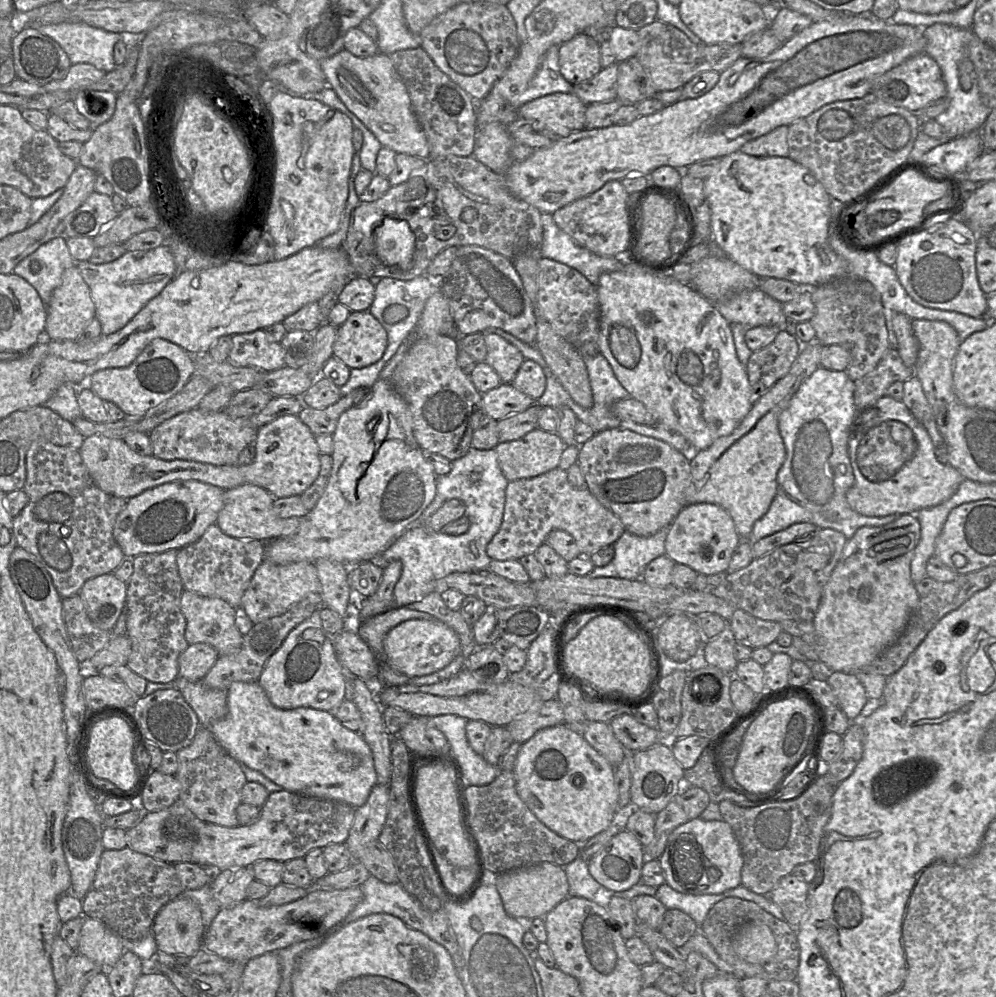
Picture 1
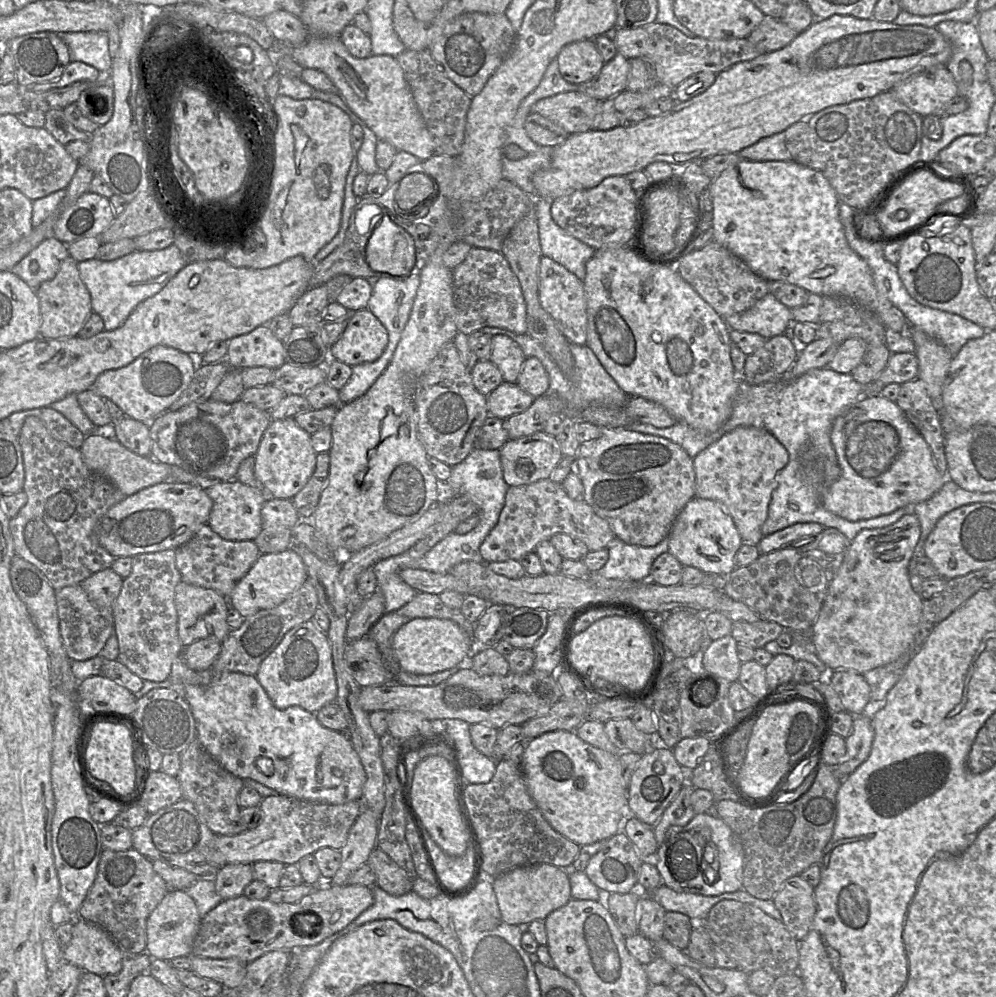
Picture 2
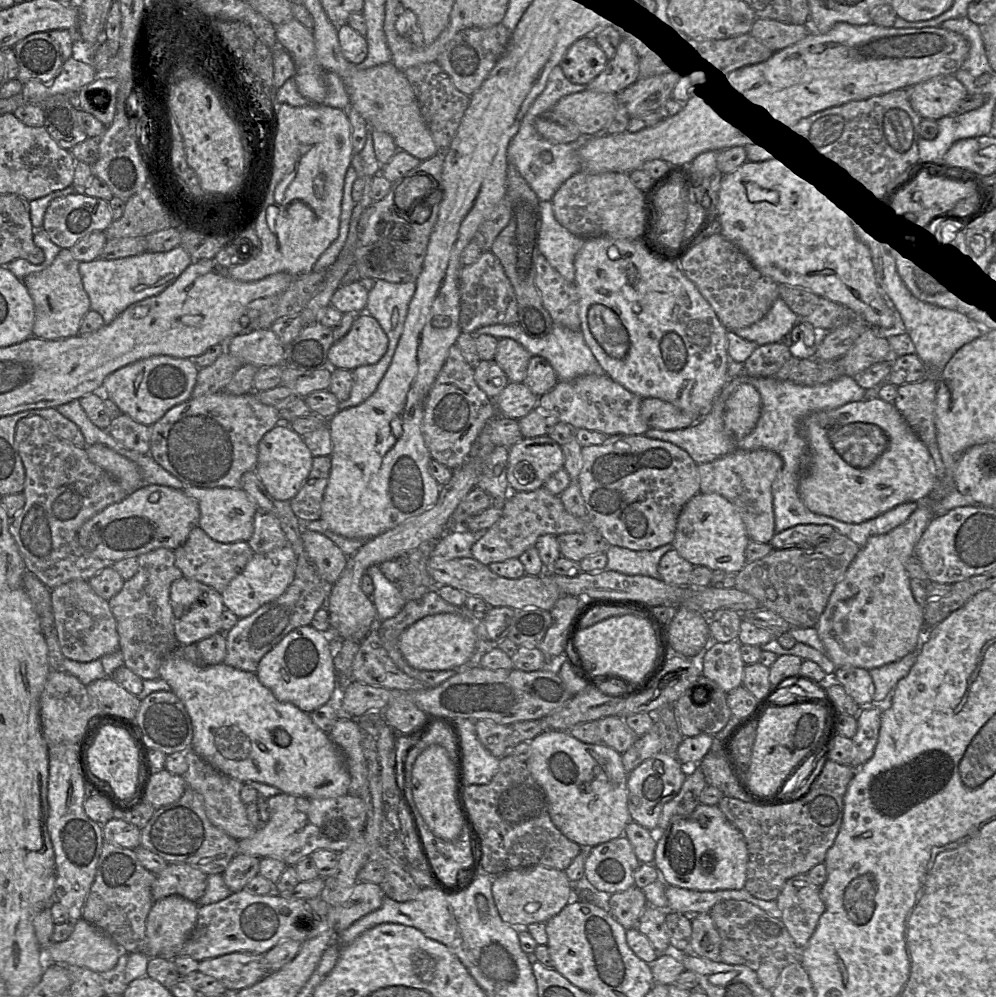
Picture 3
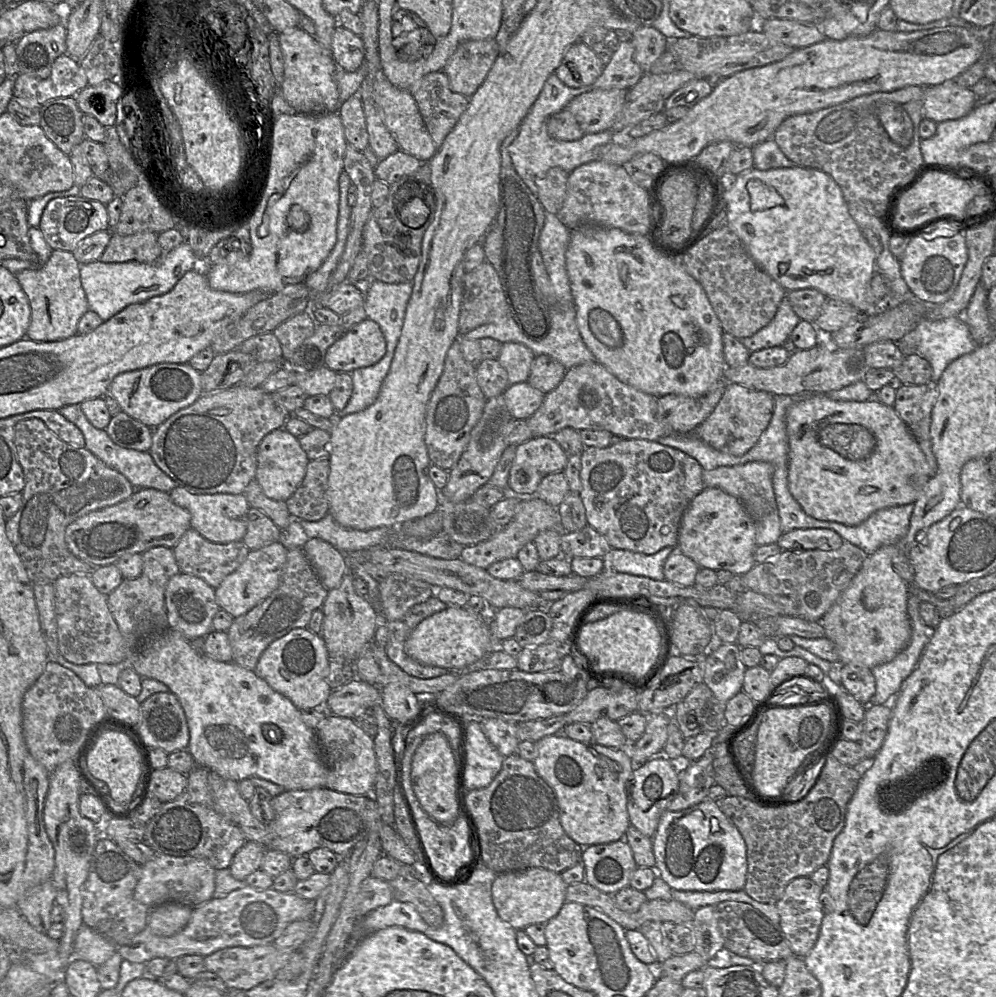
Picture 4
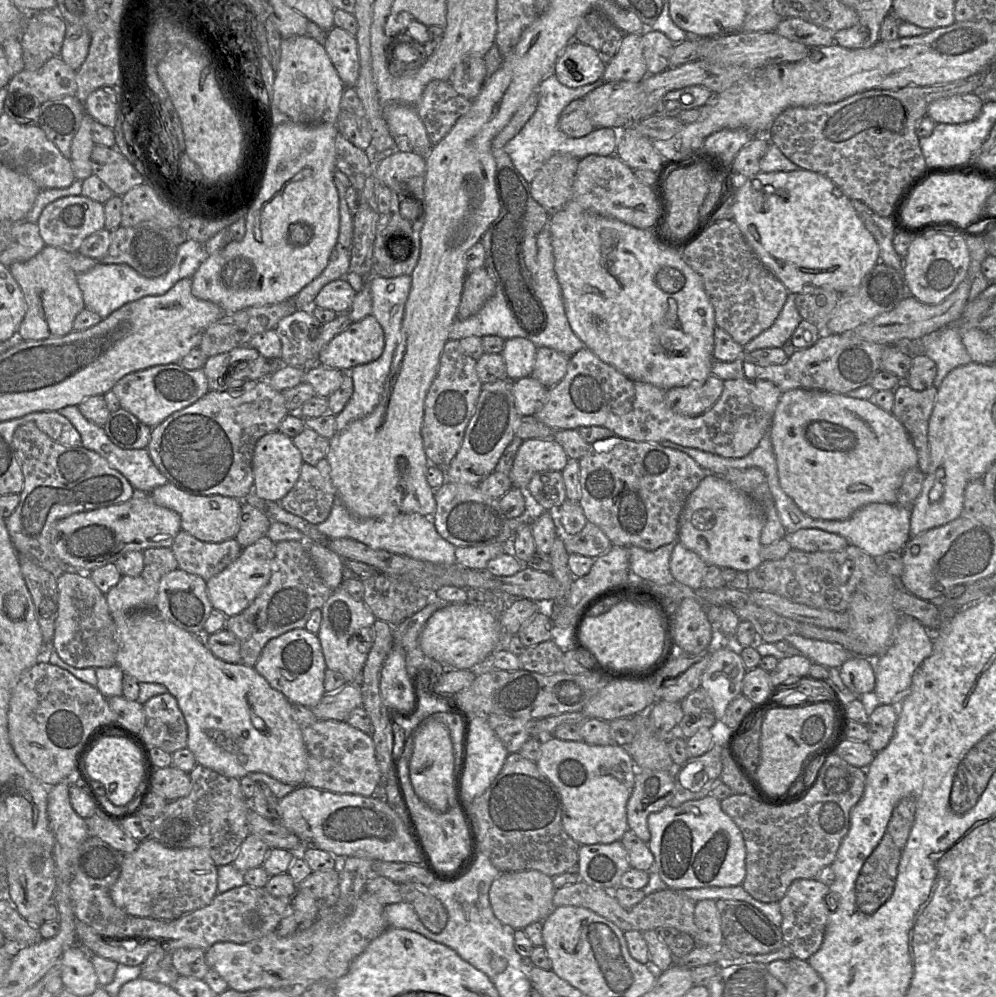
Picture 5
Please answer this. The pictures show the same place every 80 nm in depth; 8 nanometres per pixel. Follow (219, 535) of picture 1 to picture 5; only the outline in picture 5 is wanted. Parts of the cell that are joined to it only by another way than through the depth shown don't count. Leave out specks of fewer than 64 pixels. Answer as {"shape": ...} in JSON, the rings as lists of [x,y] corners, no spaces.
{"shape":[[[185,531],[175,537],[171,550],[178,568],[205,581],[223,571],[241,554],[243,547],[235,538],[220,543],[202,542]]]}

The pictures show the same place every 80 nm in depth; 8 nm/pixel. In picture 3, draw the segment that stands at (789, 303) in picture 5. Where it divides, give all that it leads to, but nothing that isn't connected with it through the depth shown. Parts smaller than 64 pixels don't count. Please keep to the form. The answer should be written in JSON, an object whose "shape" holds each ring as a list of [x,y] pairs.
{"shape":[[[779,297],[761,320],[735,332],[739,337],[762,346],[781,342],[799,321],[800,318]]]}

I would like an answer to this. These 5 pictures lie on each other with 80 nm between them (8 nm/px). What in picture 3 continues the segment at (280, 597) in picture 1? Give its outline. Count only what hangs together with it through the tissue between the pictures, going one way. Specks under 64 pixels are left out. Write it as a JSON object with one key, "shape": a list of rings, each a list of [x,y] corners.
{"shape":[[[289,545],[265,554],[254,554],[243,571],[221,592],[225,609],[238,618],[244,618],[279,597],[294,579],[296,561],[297,557]]]}

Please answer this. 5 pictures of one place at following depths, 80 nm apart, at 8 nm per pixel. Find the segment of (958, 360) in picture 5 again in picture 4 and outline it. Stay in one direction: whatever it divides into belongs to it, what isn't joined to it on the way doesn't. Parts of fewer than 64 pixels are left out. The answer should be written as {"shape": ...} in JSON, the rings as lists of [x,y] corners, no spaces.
{"shape":[[[962,317],[938,321],[922,319],[910,337],[916,353],[930,363],[931,380],[936,383],[952,361],[977,347]]]}

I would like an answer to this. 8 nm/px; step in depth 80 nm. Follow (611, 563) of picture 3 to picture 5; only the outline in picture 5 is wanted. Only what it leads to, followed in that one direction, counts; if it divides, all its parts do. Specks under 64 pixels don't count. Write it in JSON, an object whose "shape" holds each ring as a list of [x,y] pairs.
{"shape":[[[678,541],[648,551],[641,547],[628,547],[629,571],[643,580],[657,585],[674,582],[670,571],[670,557]]]}

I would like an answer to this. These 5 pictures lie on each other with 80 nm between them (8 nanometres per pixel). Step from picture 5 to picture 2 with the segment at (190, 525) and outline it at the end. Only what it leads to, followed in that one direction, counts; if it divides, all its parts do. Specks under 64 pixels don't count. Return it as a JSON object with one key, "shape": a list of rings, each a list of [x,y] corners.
{"shape":[[[232,480],[219,482],[204,490],[213,501],[207,525],[225,540],[254,541],[262,529],[261,509],[269,498],[264,489],[256,489]]]}

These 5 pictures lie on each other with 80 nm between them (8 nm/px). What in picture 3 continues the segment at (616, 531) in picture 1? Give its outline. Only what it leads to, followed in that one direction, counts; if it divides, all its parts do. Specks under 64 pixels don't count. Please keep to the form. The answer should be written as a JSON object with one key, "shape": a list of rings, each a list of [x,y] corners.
{"shape":[[[540,487],[540,488],[538,488],[534,491],[515,492],[509,499],[507,499],[505,504],[504,504],[504,507],[502,509],[502,515],[501,515],[500,519],[492,527],[490,527],[488,530],[486,530],[484,535],[472,546],[471,552],[472,552],[472,557],[474,559],[481,562],[482,564],[489,565],[489,564],[496,563],[496,562],[503,562],[503,561],[511,559],[511,558],[519,558],[519,556],[523,552],[525,552],[530,547],[535,546],[535,543],[540,536],[543,536],[543,535],[546,535],[546,534],[552,534],[552,535],[558,536],[560,534],[588,533],[588,532],[592,532],[592,531],[598,531],[598,530],[592,524],[590,519],[588,518],[588,512],[587,512],[587,517],[575,517],[575,516],[573,516],[572,514],[570,514],[569,512],[566,511],[566,509],[565,509],[565,507],[564,507],[564,505],[563,505],[559,496],[551,494],[544,487]]]}

